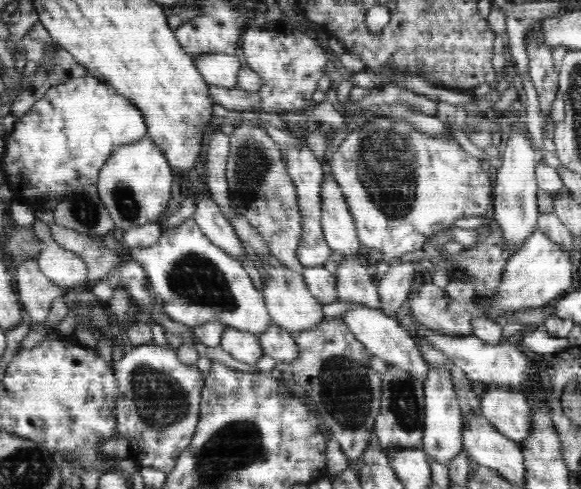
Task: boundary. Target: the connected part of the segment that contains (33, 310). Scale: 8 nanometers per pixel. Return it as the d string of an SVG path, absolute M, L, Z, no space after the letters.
M30 257L17 265L17 293L23 311L29 323L48 323L51 303L56 297L69 291L81 293L91 289L91 283L83 283L79 287L59 287L41 270L38 258Z

